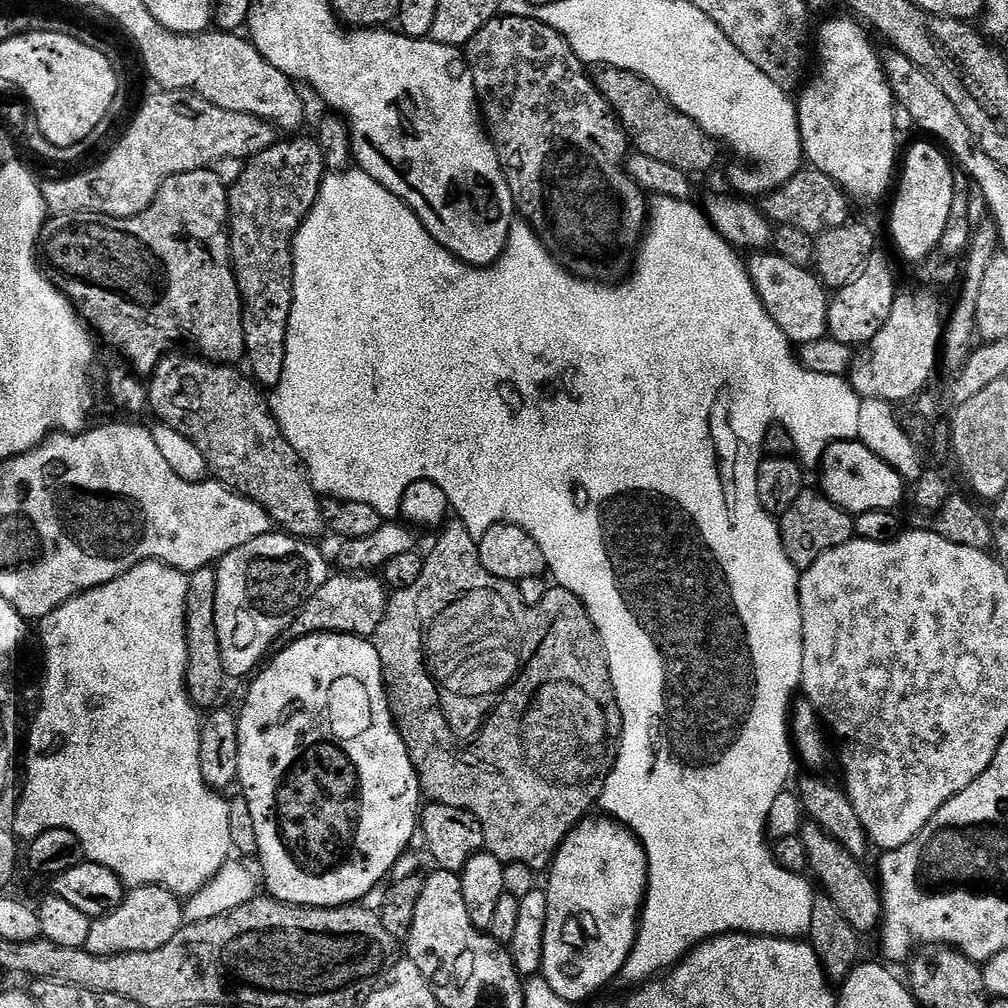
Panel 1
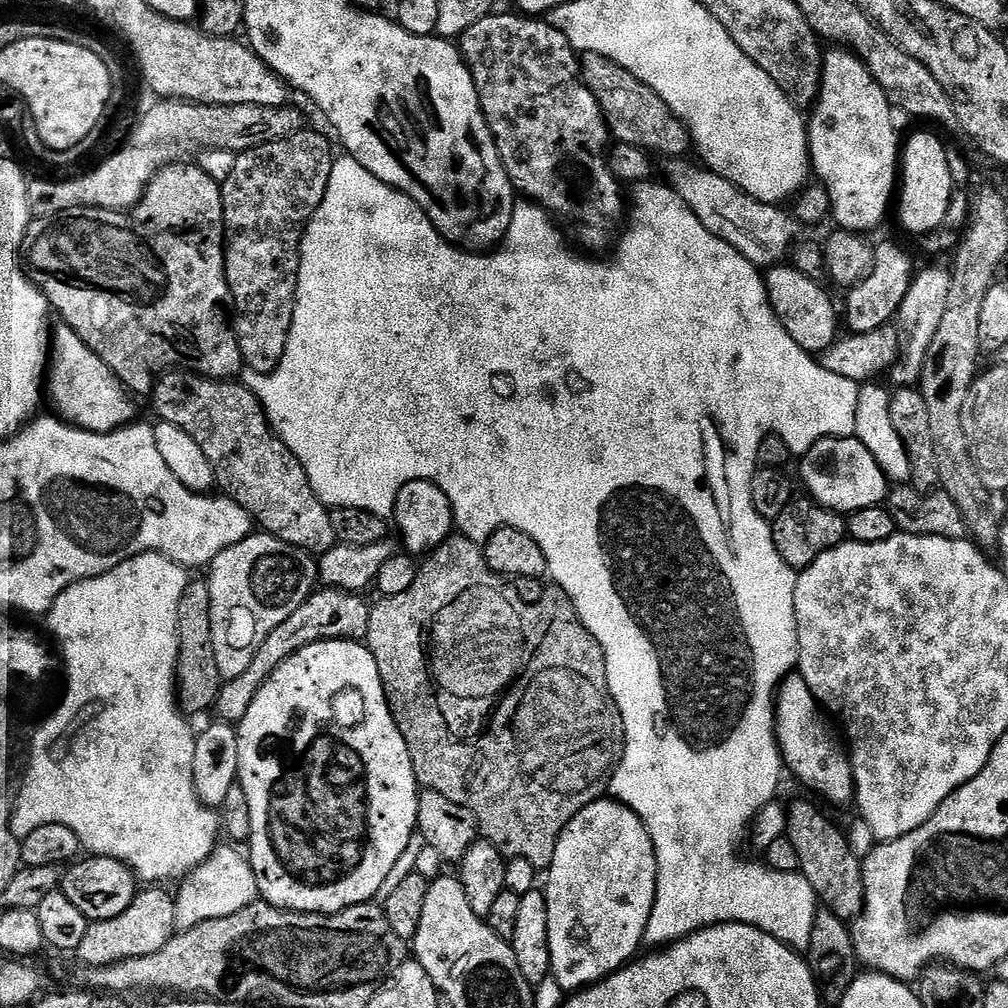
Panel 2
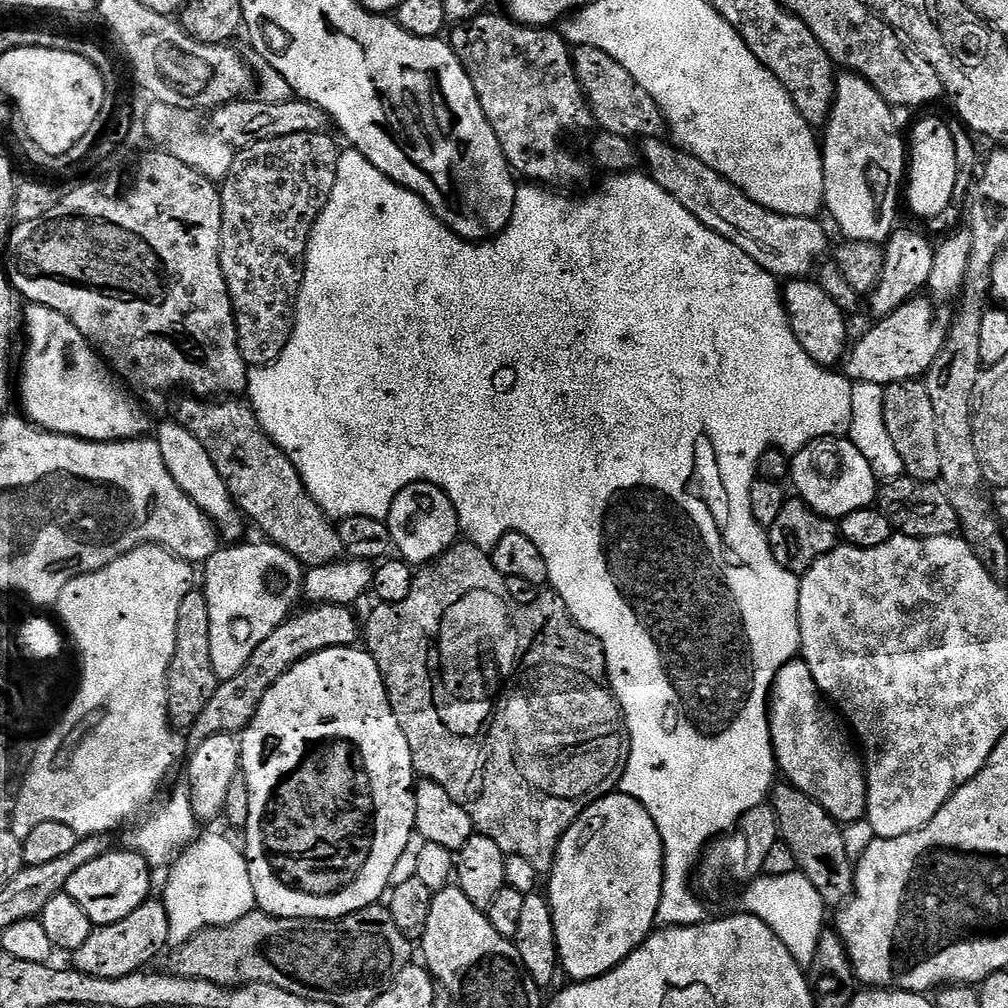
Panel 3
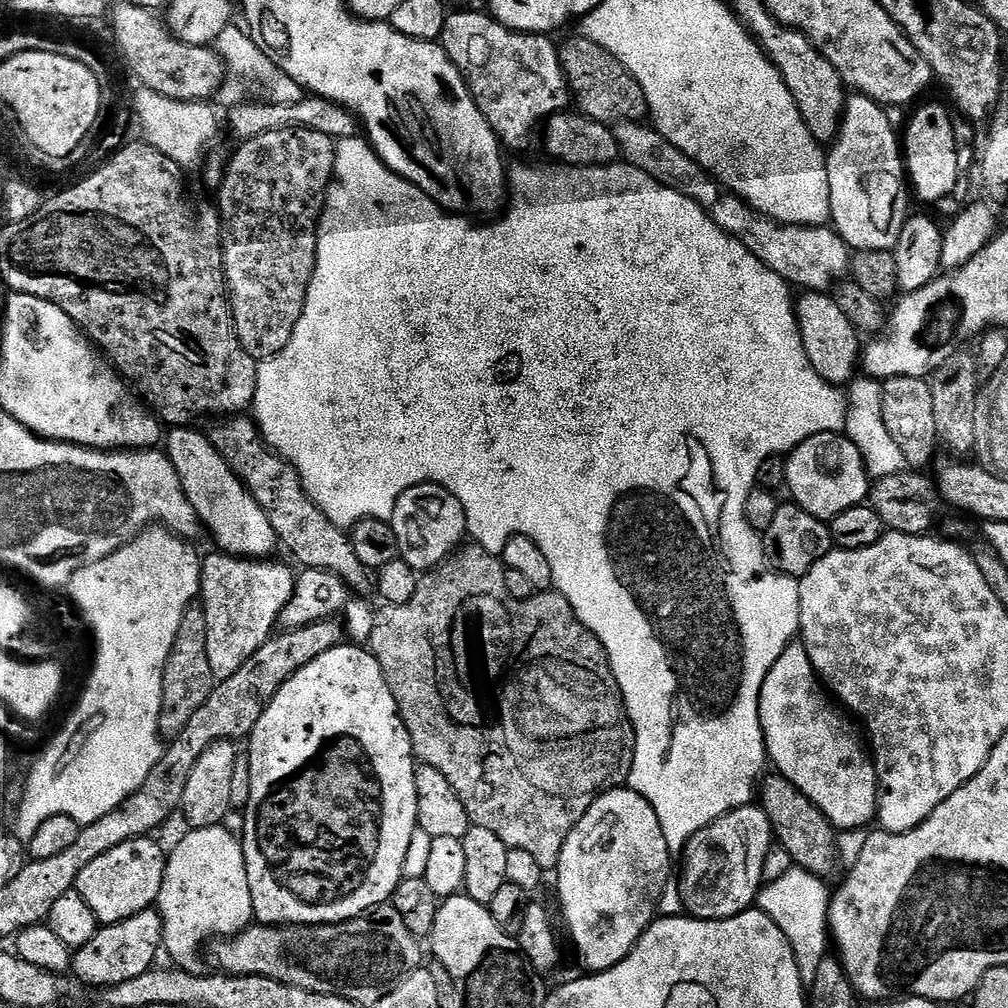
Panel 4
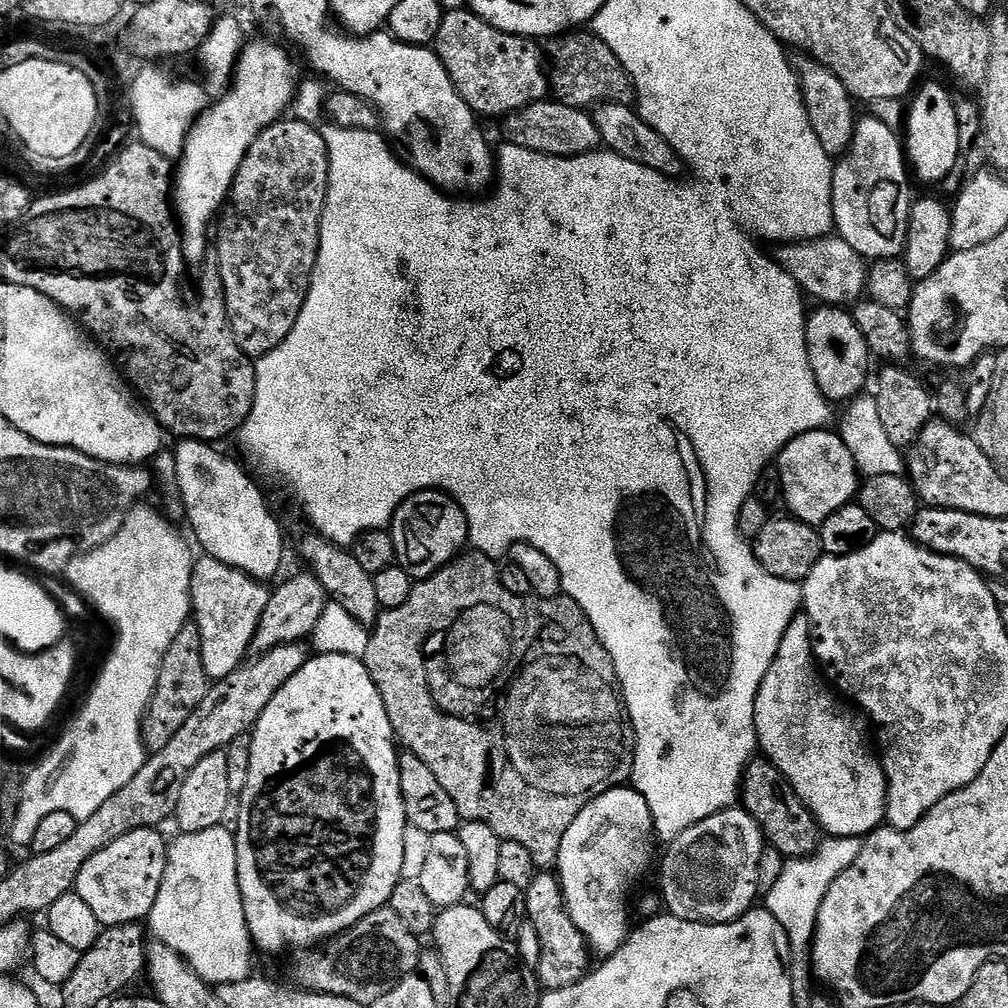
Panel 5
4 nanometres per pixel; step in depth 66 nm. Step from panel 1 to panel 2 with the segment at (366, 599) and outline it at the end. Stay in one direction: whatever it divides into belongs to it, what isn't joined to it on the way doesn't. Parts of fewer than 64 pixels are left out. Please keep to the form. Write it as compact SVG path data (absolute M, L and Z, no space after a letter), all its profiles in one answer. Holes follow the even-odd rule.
M321 587L313 591L308 600L302 602L302 606L298 606L298 610L290 614L290 618L286 618L286 622L282 622L268 635L254 662L250 662L250 670L246 670L246 674L236 680L227 681L221 687L220 696L214 705L215 711L220 711L219 719L224 722L239 722L246 710L250 710L250 702L254 702L258 690L267 682L268 676L274 674L279 664L298 650L319 640L363 641L370 630L372 618L372 608L364 598L359 592L344 592L340 588Z

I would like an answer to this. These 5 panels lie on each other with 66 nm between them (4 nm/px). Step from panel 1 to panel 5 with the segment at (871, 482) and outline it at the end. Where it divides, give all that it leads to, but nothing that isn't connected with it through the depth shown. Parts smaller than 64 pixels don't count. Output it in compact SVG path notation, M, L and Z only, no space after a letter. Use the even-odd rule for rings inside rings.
M819 428L794 438L779 452L774 464L778 469L783 503L788 503L787 511L802 522L822 525L834 510L842 510L842 506L857 499L862 480L839 431Z

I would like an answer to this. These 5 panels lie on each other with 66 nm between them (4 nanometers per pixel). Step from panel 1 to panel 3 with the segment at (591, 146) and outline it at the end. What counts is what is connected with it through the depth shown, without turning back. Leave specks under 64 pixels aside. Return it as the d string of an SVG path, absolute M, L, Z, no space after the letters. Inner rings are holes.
M488 15L473 16L467 22L457 23L450 35L450 43L470 82L474 82L474 94L478 94L478 102L502 146L508 167L517 177L525 176L528 179L525 181L556 190L568 190L564 188L576 188L586 183L589 161L575 156L560 141L567 132L584 132L594 124L588 99L574 74L568 41L548 26L518 24L507 15Z

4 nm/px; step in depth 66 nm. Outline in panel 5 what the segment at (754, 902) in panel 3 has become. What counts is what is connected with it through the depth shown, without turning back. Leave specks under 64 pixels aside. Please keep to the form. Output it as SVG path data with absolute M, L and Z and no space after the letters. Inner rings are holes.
M824 838L810 858L792 858L785 863L782 878L778 878L778 882L774 882L766 894L766 907L770 914L774 914L774 918L778 918L782 930L786 930L793 953L811 951L822 898L826 898L826 890L830 890L834 878L838 878L838 874L854 862L857 851L855 839Z

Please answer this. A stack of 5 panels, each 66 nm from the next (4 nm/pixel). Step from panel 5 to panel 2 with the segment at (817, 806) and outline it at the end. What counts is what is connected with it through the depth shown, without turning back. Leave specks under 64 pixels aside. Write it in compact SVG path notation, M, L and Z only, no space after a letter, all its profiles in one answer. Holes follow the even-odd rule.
M789 674L783 684L778 689L777 707L776 707L776 729L782 759L786 765L787 771L793 772L806 787L812 792L817 792L820 796L825 796L832 804L853 803L856 794L856 783L852 773L852 758L842 739L841 733L832 729L833 721L829 719L819 702L814 698L810 686L798 674Z

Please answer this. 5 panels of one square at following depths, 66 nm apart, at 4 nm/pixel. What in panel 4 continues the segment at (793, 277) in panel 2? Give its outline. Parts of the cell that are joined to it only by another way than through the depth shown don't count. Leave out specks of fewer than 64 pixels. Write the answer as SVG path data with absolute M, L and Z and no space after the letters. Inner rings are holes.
M804 292L801 297L795 301L796 321L810 366L814 366L828 384L847 385L857 375L862 360L861 333L846 319L846 314L842 314L838 302L828 292Z

